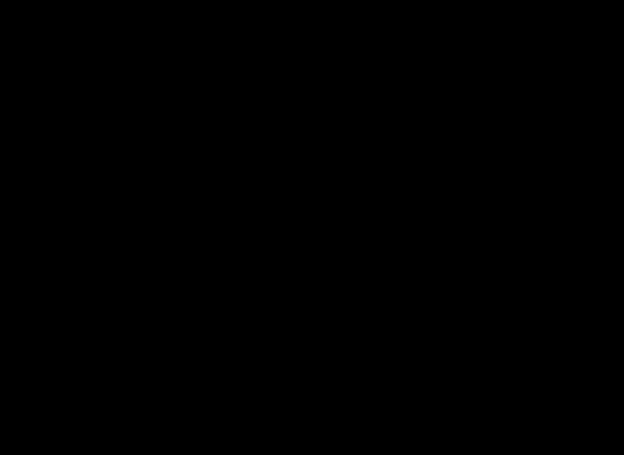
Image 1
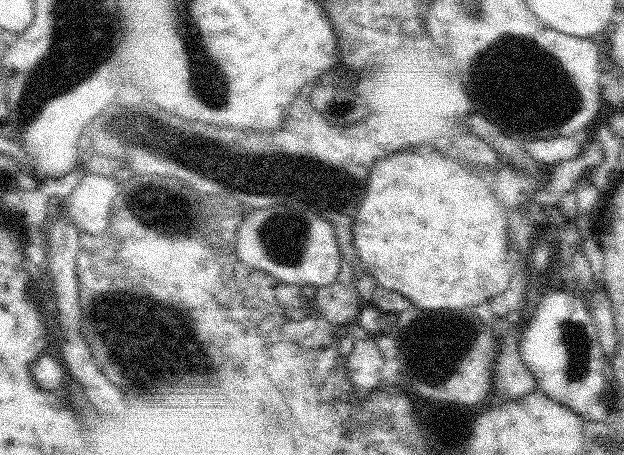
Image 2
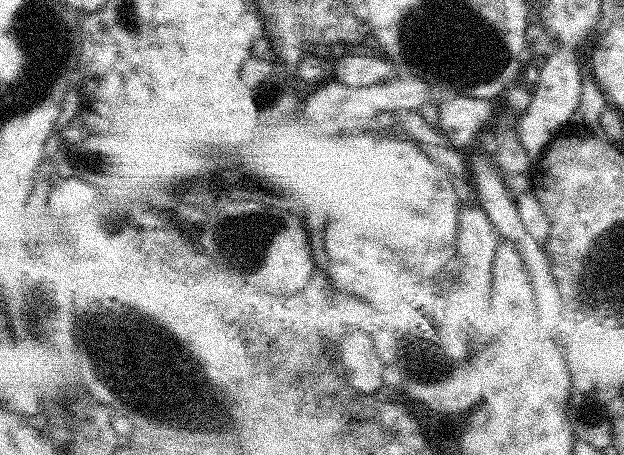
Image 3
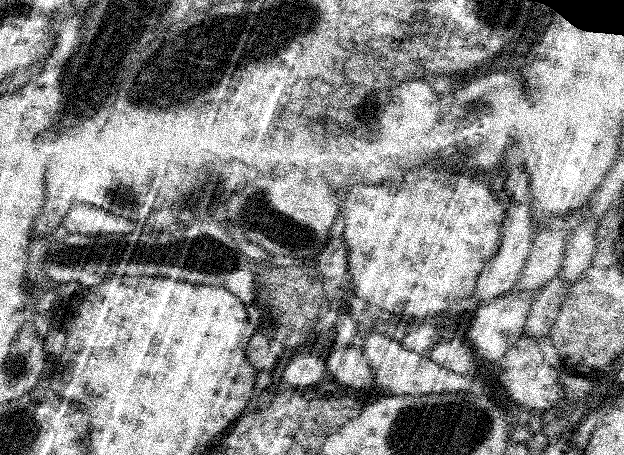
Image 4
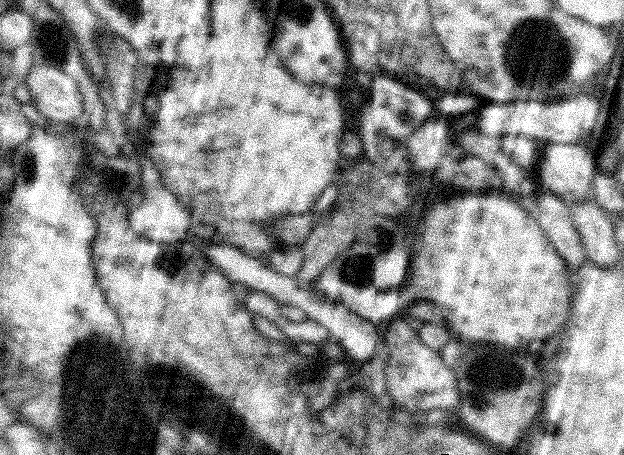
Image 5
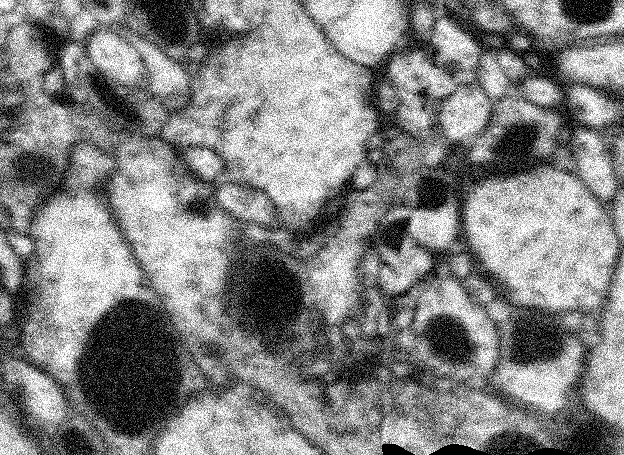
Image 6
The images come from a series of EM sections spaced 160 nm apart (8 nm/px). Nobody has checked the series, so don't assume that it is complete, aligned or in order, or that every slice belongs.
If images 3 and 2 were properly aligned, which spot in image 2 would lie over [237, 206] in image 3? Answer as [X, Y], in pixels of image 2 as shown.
[274, 205]

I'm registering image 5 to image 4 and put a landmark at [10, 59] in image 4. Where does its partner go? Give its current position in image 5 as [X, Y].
[12, 357]

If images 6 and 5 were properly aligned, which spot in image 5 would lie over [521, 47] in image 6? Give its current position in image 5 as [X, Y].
[472, 98]

